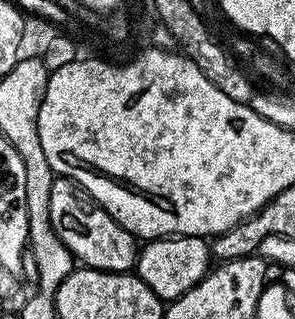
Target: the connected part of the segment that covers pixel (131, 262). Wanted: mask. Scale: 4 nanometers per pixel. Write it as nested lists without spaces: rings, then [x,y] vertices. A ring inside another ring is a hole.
[[[64,178],[54,179],[51,186],[51,226],[73,255],[74,261],[80,262],[86,268],[97,268],[101,272],[133,272],[137,263],[139,251],[138,241],[126,230],[119,221],[102,204],[92,200],[82,192],[78,184]]]

